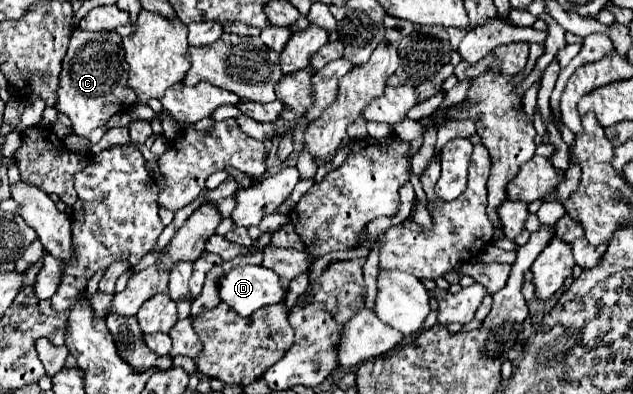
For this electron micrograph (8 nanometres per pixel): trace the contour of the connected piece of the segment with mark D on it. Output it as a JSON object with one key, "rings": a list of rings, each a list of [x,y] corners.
{"rings":[[[259,265],[233,267],[217,281],[221,303],[229,305],[237,315],[249,317],[261,307],[279,303],[285,299],[279,277]]]}

